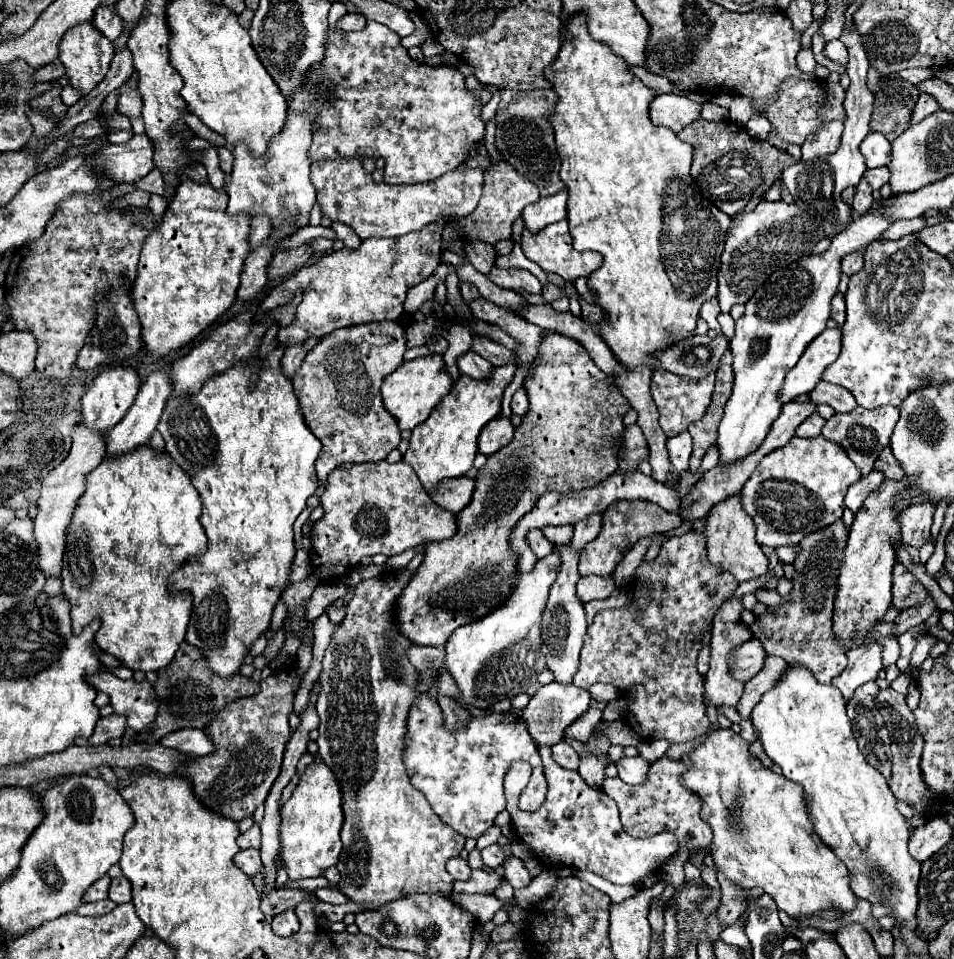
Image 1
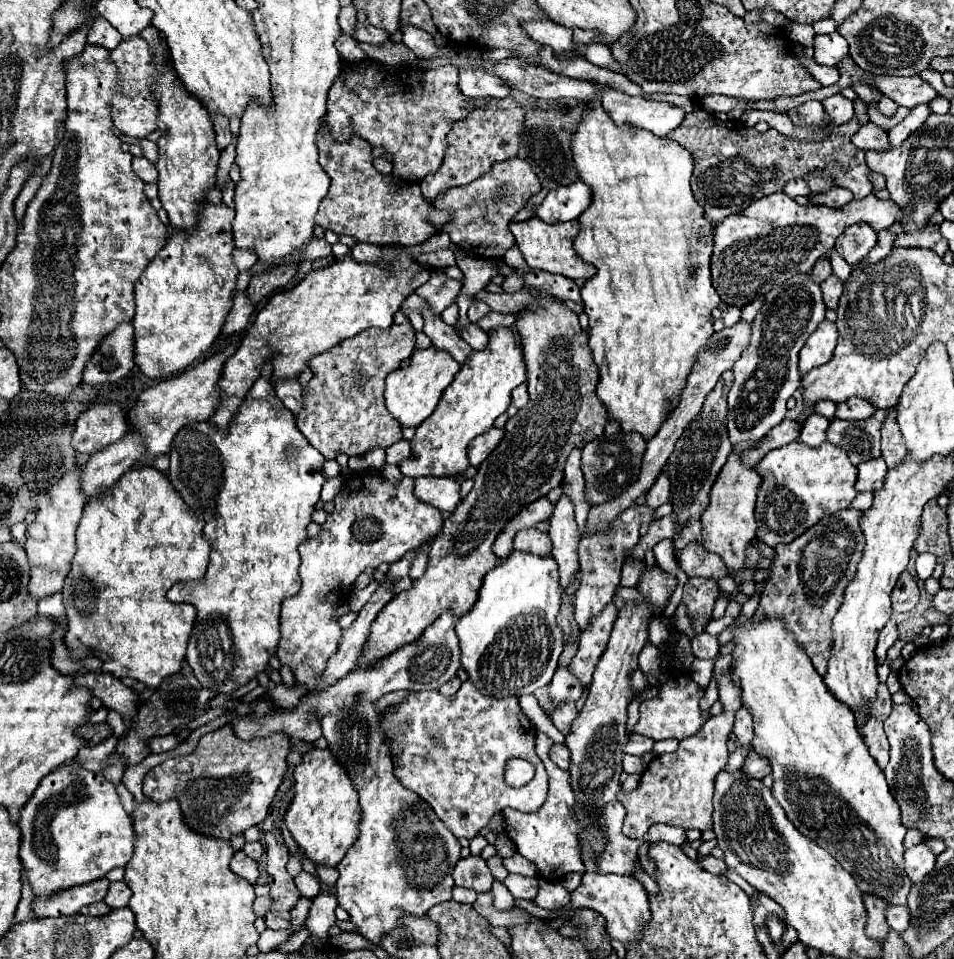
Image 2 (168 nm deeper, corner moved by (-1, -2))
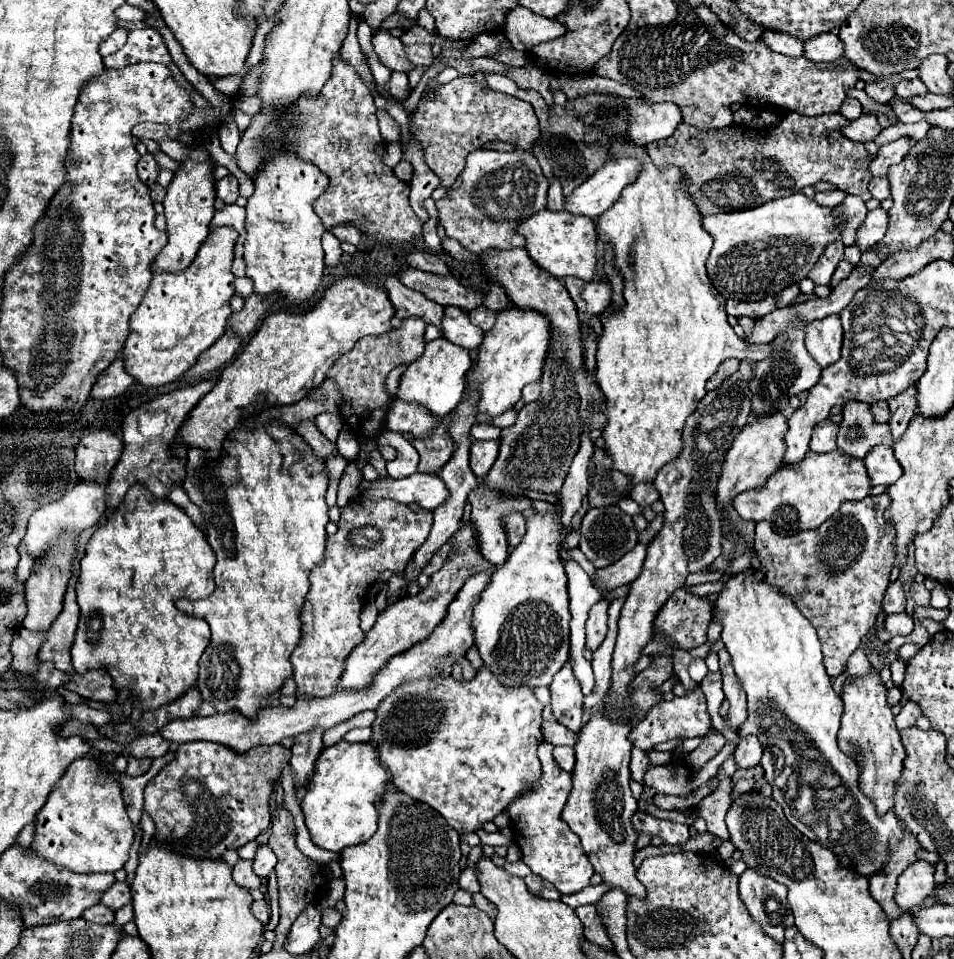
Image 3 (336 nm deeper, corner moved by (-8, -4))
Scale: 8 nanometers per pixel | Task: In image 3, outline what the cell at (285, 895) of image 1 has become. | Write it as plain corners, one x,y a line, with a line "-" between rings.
255,901
251,905
251,913
255,915
255,919
259,919
265,925
269,921
269,905
267,905
267,901

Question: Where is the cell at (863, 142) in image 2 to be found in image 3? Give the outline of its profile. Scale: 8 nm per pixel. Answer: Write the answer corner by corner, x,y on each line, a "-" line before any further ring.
861,115
859,119
855,119
847,127
843,127
843,135
847,135
847,139
857,141
857,143
875,141
879,131
881,131
881,127
879,127
875,115

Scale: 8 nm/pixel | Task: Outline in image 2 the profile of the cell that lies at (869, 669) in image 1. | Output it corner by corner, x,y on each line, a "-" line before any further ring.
888,621
888,625
884,629
880,629
878,633
878,645
876,645
876,663
882,665
886,661
886,651
894,645
894,641
898,639
898,627
894,621

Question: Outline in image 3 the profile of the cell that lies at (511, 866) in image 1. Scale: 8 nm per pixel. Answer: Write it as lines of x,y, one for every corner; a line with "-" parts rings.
533,873
525,877
525,883
527,883
529,891
535,893
537,897
543,897
543,899
559,899
559,897
561,897
561,893
559,893
555,887
551,887
551,883
539,879
539,877
533,875

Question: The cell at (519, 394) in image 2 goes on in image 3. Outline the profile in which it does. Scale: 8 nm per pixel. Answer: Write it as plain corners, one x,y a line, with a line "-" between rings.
535,381
535,383
529,383
527,387
523,387
523,401
525,403
531,403
539,397
541,393
541,381

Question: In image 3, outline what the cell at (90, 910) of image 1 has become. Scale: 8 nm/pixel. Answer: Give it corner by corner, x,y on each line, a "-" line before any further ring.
101,903
85,909
83,913
83,919
85,921
91,921
91,923
99,923
99,925
109,925
113,923
113,911

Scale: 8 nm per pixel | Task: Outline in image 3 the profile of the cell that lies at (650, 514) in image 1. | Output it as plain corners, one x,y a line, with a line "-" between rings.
599,601
589,611
589,619
585,625
587,627
587,645
585,647
591,651
595,651
607,635
607,607
609,607
607,601

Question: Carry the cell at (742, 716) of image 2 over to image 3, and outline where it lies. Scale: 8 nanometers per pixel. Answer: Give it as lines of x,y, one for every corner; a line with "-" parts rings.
755,735
743,737
739,741
735,753
733,753
739,769
751,769
751,767
759,765
761,755
763,755
763,747
761,747
761,743
759,743
759,739

